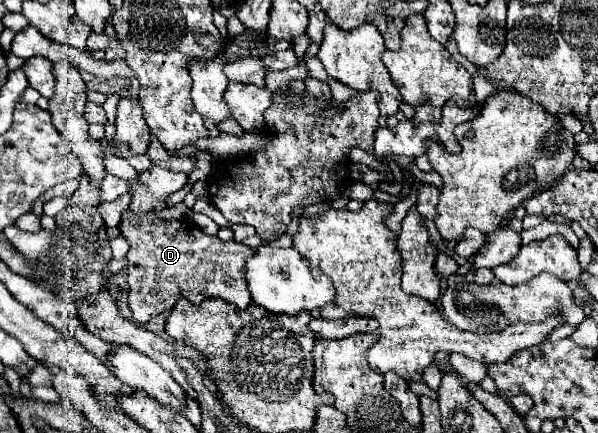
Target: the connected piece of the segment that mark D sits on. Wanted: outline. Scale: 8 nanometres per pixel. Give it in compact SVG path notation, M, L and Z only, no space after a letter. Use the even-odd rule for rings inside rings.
M127 208L121 214L119 232L129 242L127 282L131 288L129 308L135 322L145 324L157 314L169 314L181 298L195 306L207 296L223 298L241 310L251 304L245 284L245 262L253 256L253 248L235 240L223 242L217 236L209 236L189 218L165 220L153 210L137 214Z

